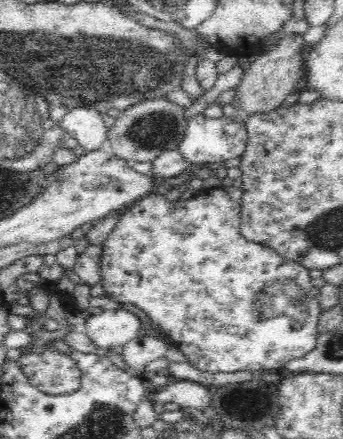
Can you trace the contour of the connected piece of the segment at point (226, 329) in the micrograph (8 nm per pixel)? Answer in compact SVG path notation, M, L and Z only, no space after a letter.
M230 185L212 187L211 189L202 188L196 195L187 200L178 198L168 201L164 195L164 190L152 192L148 196L137 200L127 209L121 211L118 219L119 223L101 244L100 277L102 278L101 284L104 292L110 299L117 300L121 304L135 304L138 306L154 324L158 324L159 334L175 345L178 350L181 350L195 367L213 373L230 373L242 370L259 375L261 372L271 369L282 369L285 364L288 364L288 361L303 357L314 350L318 336L320 336L320 334L317 334L317 330L318 319L322 310L318 299L320 289L310 283L312 280L309 276L310 270L296 261L286 259L267 246L250 242L240 234L241 196L243 193L241 188Z

